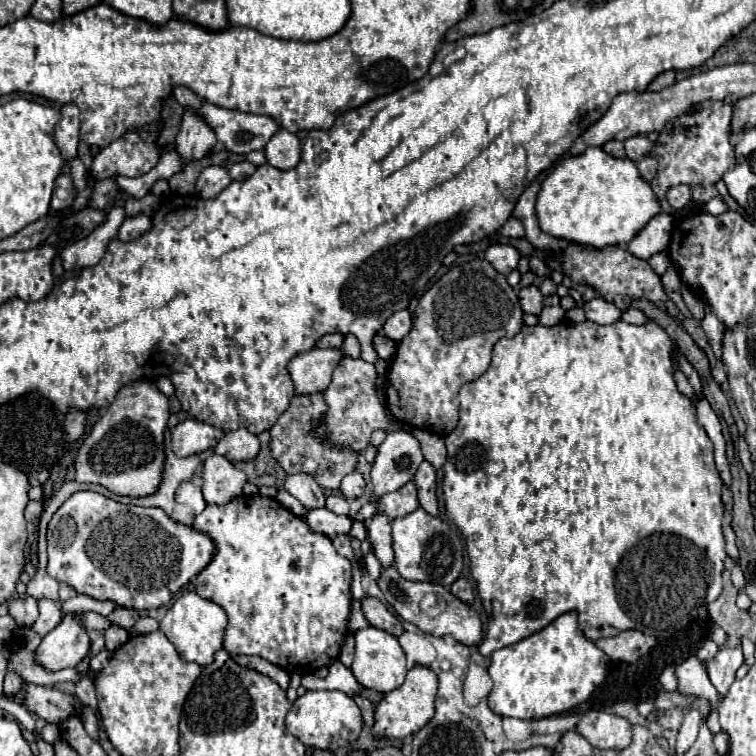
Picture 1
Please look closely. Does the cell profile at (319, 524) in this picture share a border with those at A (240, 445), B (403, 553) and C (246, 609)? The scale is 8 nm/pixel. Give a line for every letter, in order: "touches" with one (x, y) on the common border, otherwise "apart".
A: apart
B: apart
C: touches (313, 530)

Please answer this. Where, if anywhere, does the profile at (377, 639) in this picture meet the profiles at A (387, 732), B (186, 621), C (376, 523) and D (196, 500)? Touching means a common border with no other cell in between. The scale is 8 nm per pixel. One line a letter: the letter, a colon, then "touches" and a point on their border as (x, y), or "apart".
A: touches (400, 685)
B: apart
C: apart
D: apart

